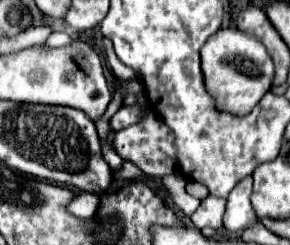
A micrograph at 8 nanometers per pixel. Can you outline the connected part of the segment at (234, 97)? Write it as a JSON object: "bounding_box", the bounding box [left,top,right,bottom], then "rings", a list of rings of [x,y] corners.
{"bounding_box":[200,27,274,115],"rings":[[[226,27],[216,31],[202,47],[200,57],[202,57],[202,73],[206,79],[204,81],[206,89],[216,99],[218,109],[224,109],[226,113],[236,113],[236,115],[250,113],[252,107],[272,87],[272,79],[274,79],[272,57],[268,55],[260,39],[236,27]]]}

